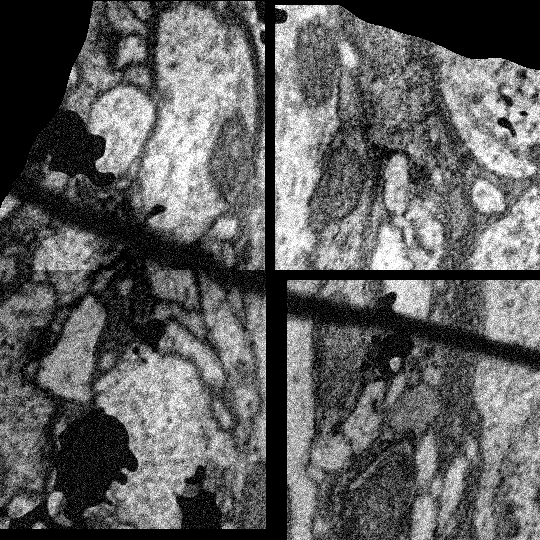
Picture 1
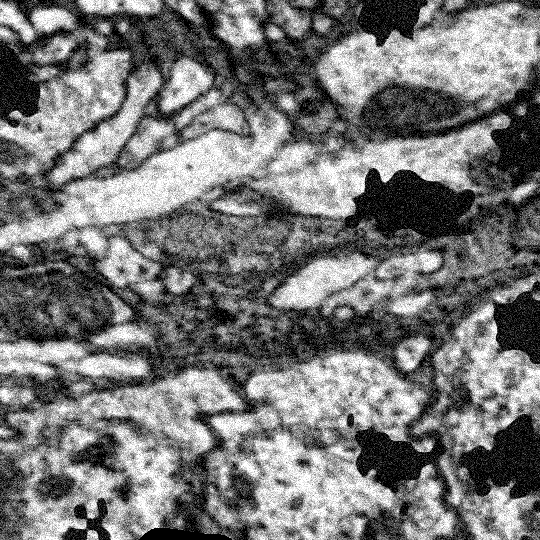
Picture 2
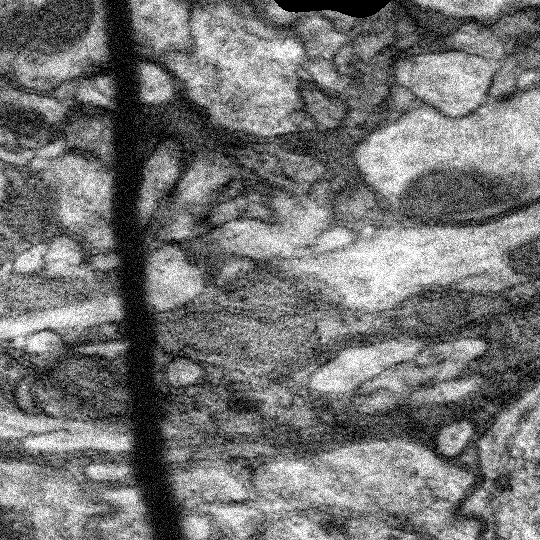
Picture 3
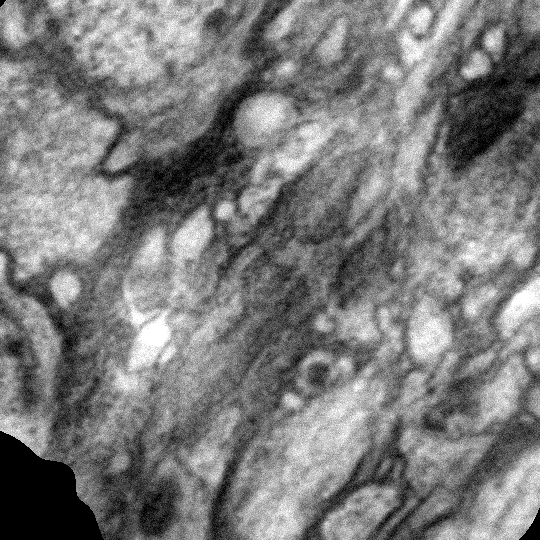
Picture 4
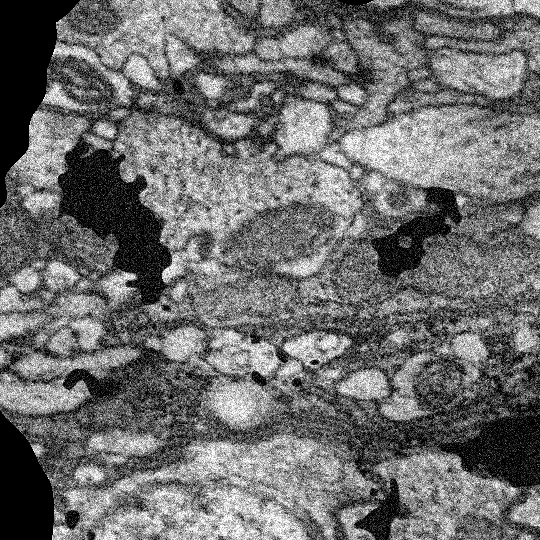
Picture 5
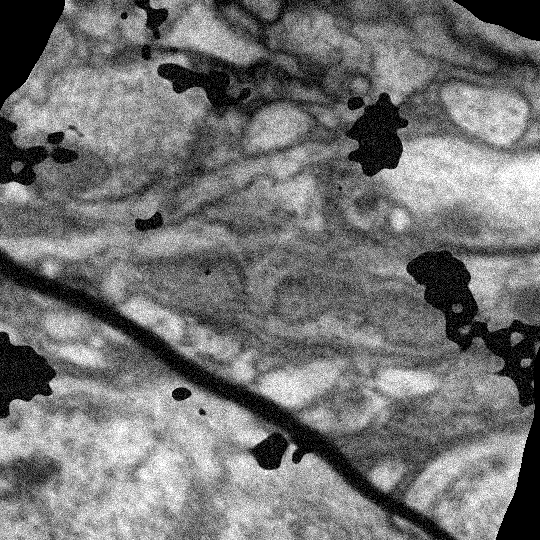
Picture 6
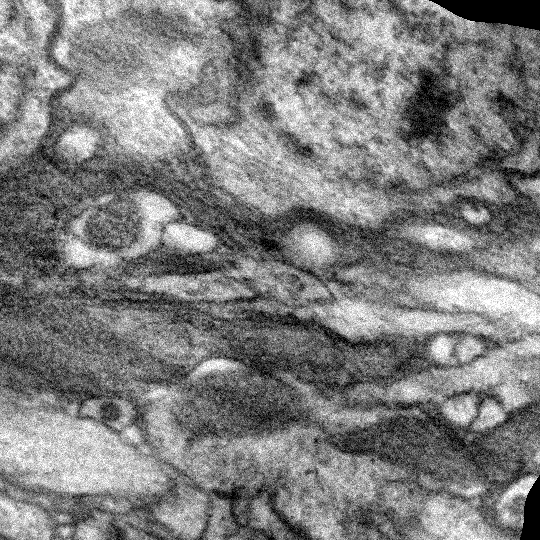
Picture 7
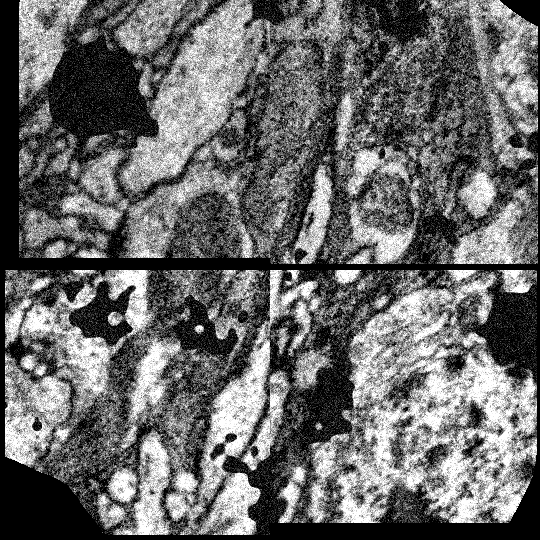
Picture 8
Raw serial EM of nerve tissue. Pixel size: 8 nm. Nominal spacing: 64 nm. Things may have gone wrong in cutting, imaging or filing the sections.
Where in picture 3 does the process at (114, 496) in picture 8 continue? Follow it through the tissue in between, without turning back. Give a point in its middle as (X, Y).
(63, 248)

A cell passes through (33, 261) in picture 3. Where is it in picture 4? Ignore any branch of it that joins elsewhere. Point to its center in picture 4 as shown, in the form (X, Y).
(492, 40)

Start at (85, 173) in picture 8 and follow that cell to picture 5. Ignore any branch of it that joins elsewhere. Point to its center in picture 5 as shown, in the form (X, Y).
(304, 126)

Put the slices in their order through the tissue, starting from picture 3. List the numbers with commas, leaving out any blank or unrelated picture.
3, 2, 1, 6, 4, 5, 7, 8

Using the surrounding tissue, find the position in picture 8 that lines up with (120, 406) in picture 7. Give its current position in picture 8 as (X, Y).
(231, 150)

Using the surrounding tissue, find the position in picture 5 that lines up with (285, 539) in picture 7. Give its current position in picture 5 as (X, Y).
(201, 113)

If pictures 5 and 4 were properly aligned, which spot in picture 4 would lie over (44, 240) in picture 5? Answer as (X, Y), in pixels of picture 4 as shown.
(511, 73)

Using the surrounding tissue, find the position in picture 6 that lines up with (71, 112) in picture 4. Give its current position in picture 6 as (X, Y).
(239, 510)

